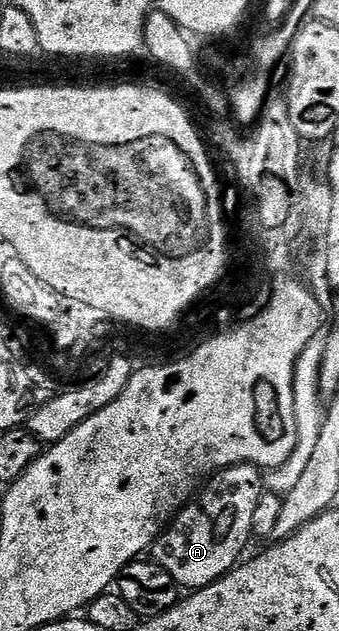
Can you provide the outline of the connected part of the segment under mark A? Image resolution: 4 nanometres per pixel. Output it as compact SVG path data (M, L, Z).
M241 463L218 472L158 536L152 548L153 562L168 569L182 589L207 587L224 578L238 566L246 542L251 542L254 534L252 517L256 513L256 501L260 501L263 494L263 472L251 463Z

